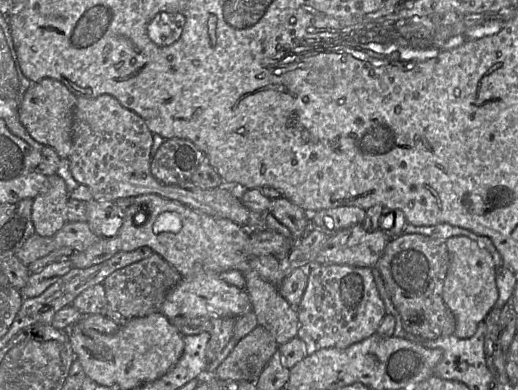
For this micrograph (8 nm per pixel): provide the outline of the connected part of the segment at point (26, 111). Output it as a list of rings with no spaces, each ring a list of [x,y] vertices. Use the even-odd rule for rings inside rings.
[[[44,78],[32,83],[19,106],[19,120],[29,135],[39,143],[52,147],[60,158],[68,158],[72,148],[72,123],[75,96],[63,83]]]

